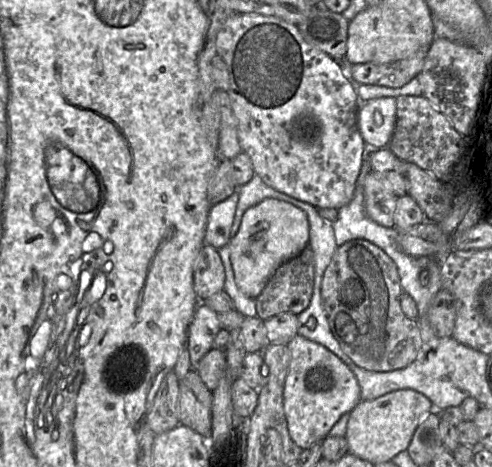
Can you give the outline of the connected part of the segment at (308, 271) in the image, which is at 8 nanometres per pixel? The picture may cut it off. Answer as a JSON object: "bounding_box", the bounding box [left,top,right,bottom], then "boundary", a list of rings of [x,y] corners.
{"bounding_box":[255,245,315,321],"boundary":[[[309,245],[295,258],[283,263],[255,299],[257,317],[265,321],[280,313],[299,315],[310,304],[315,278],[314,254]]]}

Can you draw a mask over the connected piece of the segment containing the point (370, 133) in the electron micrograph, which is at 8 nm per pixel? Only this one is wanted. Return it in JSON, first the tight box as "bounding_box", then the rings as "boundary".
{"bounding_box":[358,97,396,149],"boundary":[[[380,97],[361,103],[358,126],[365,143],[379,149],[388,146],[396,123],[396,104],[393,97]]]}

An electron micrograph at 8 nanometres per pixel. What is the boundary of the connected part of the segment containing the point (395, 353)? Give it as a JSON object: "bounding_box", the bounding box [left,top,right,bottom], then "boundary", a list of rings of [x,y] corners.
{"bounding_box":[321,239,422,372],"boundary":[[[353,239],[337,247],[331,262],[327,266],[322,283],[321,283],[321,303],[325,311],[325,315],[330,327],[330,330],[338,341],[343,352],[349,356],[352,361],[359,367],[368,371],[386,372],[391,370],[402,369],[411,364],[418,356],[422,347],[422,338],[419,325],[416,319],[408,318],[402,311],[400,298],[402,295],[402,287],[400,284],[400,277],[398,269],[394,261],[377,245],[364,239]]]}

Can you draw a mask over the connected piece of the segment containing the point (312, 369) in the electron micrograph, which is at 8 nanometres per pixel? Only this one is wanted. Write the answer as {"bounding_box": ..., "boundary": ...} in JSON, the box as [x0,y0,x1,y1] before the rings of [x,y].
{"bounding_box":[283,334,361,449],"boundary":[[[296,334],[287,347],[290,364],[283,386],[283,408],[292,440],[307,449],[321,443],[340,417],[361,401],[360,386],[349,367],[323,345]]]}

